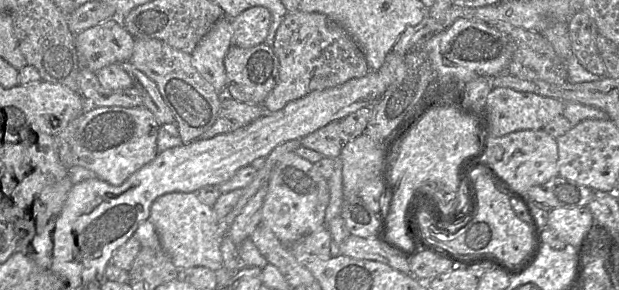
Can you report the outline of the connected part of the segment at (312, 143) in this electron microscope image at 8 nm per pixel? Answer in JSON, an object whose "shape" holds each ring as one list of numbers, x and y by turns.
{"shape":[[331,122,300,140,301,147,320,153,325,158,338,158,344,147,339,122]]}

